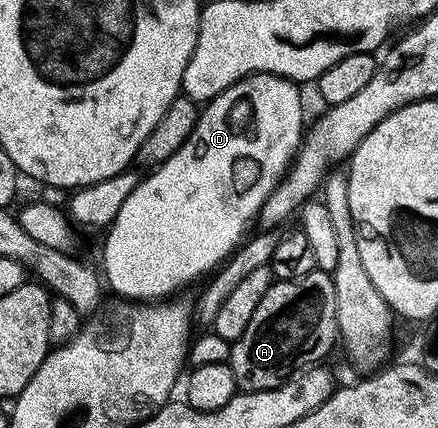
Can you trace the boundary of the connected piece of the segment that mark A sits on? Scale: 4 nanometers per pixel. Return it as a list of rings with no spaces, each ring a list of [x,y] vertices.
[[[315,268],[294,281],[272,280],[269,291],[265,291],[265,295],[261,295],[261,303],[257,303],[257,311],[253,311],[253,319],[249,319],[249,327],[245,327],[245,335],[231,342],[229,364],[236,390],[240,393],[252,393],[281,387],[290,377],[300,372],[305,363],[311,367],[318,366],[322,362],[319,360],[337,345],[338,337],[337,296],[332,274],[322,273]]]

